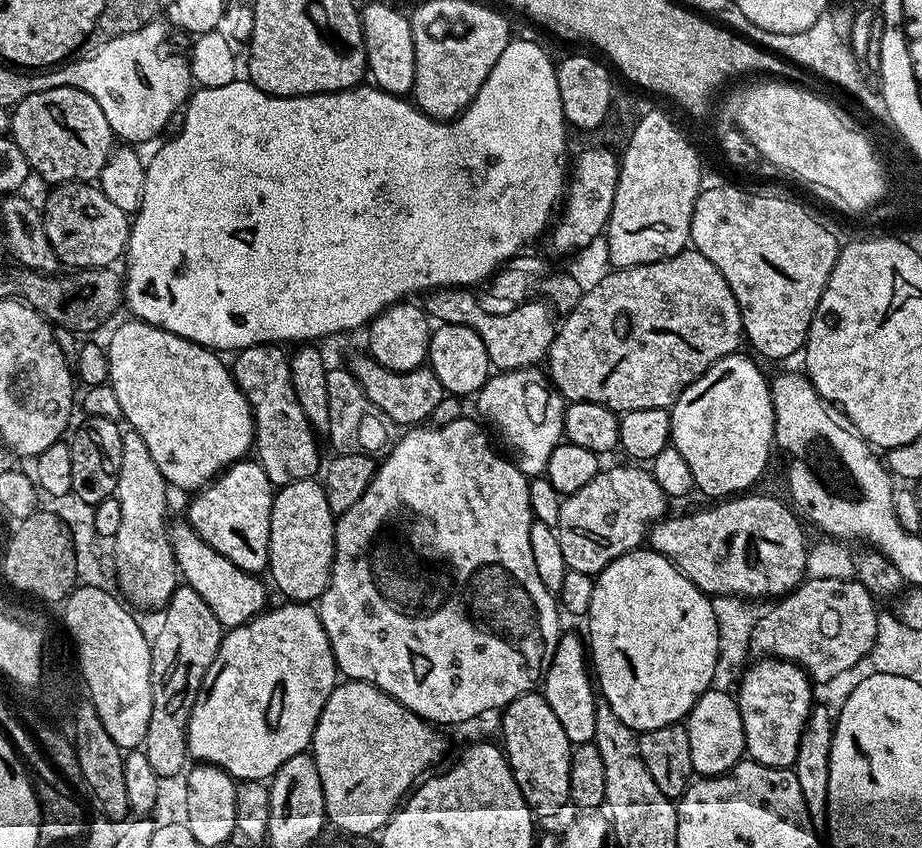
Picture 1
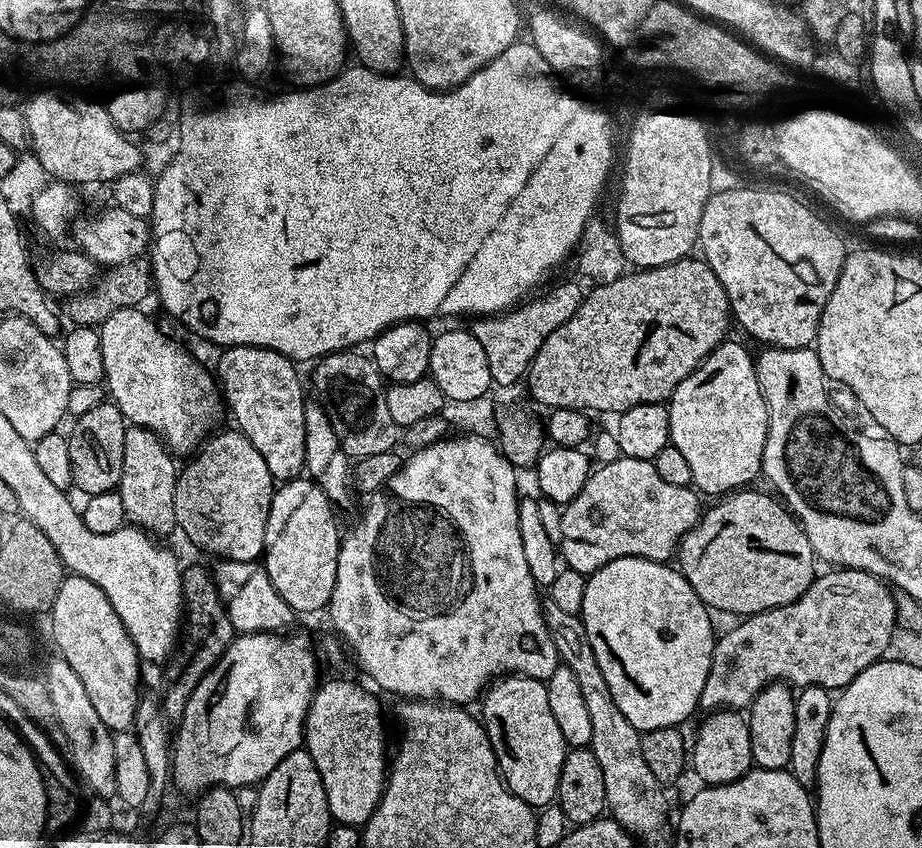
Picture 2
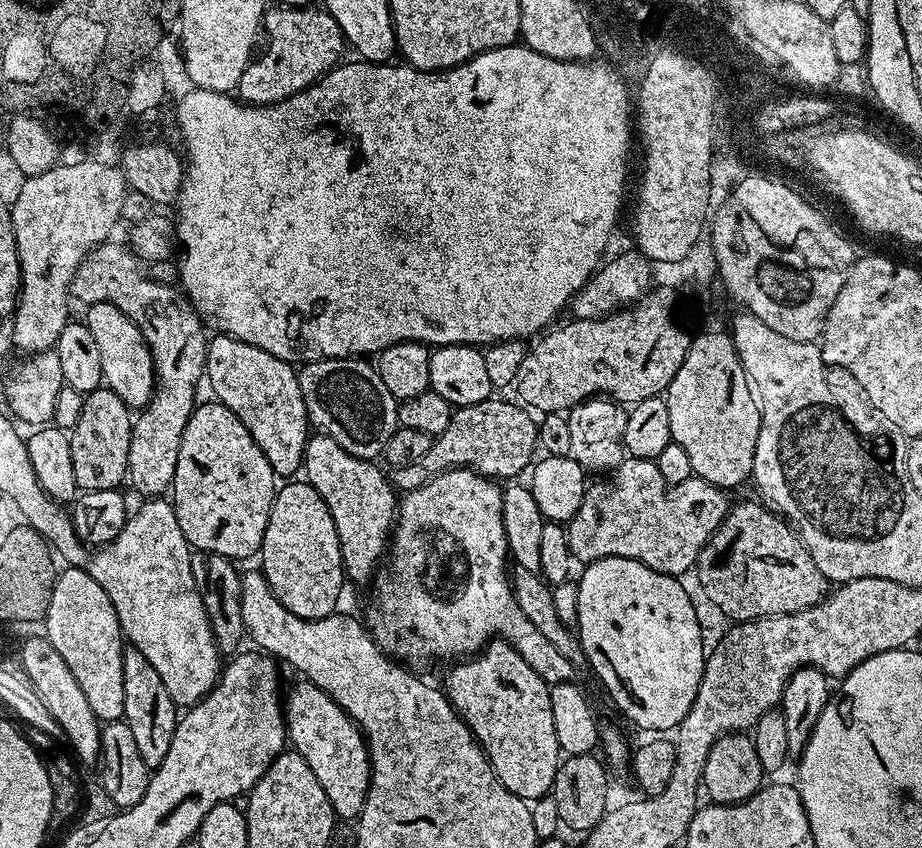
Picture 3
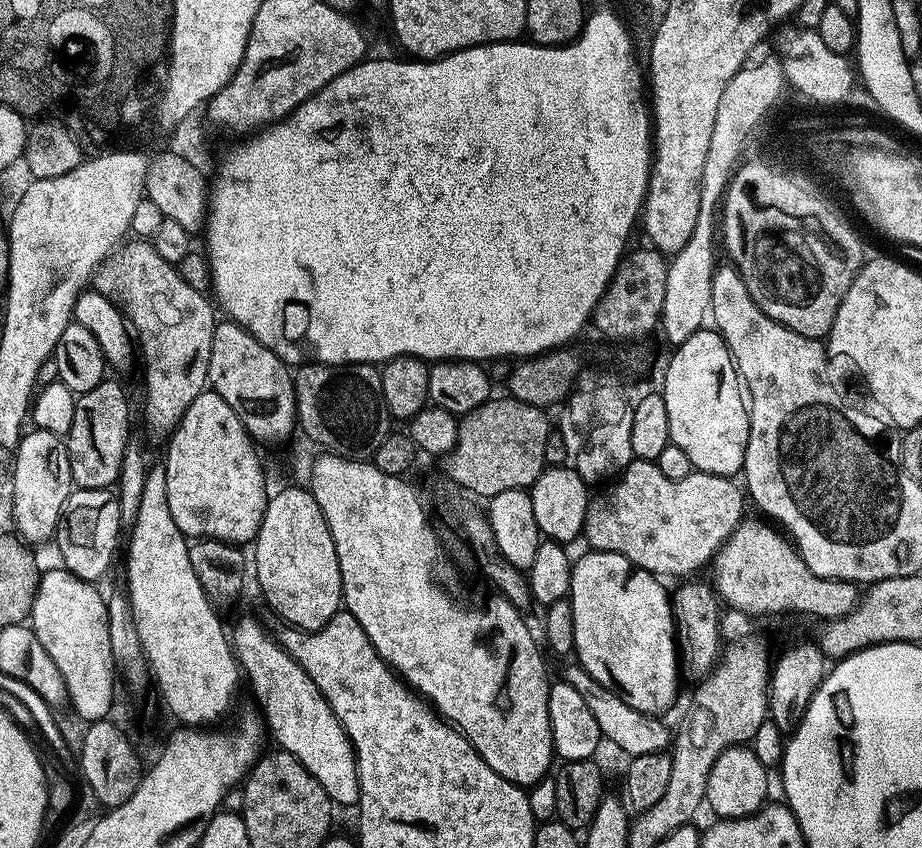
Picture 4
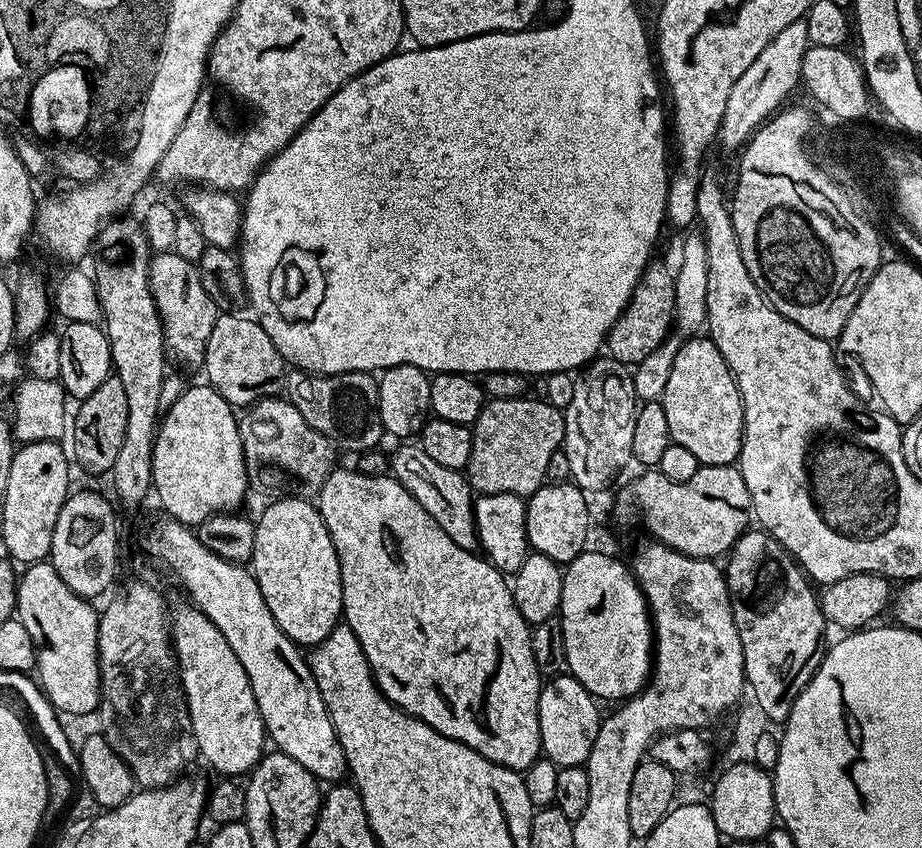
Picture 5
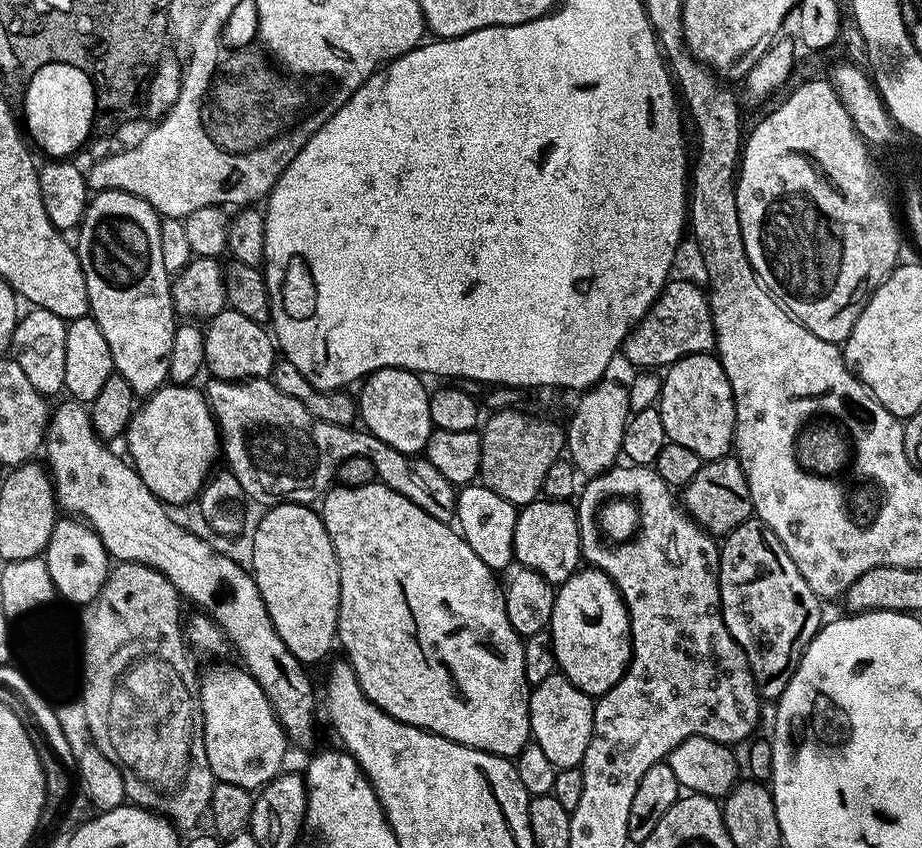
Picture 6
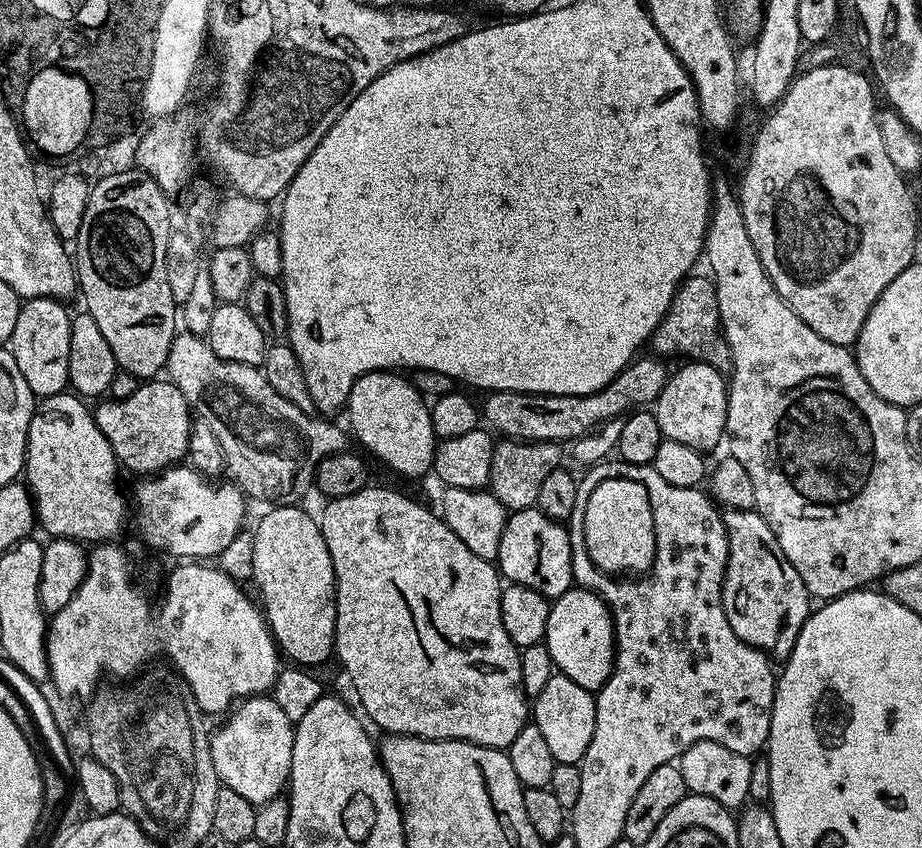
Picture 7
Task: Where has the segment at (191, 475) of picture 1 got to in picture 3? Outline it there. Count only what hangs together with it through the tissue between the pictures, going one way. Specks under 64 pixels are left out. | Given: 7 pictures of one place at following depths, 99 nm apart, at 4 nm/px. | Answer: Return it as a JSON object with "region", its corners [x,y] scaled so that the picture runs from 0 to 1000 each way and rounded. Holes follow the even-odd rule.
{"region":[[[123,358],[94,360],[93,381],[98,394],[106,402],[106,413],[111,417],[112,452],[132,474],[137,474],[140,482],[152,483],[157,476],[165,473],[169,461],[169,433],[165,429],[165,419],[161,412],[161,404],[150,389],[150,384],[128,361]]]}

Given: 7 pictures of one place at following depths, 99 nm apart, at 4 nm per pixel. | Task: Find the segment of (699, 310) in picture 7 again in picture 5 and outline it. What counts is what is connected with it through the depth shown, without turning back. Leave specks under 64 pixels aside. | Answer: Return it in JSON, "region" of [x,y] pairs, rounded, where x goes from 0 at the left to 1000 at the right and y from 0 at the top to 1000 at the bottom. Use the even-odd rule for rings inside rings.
{"region":[[[706,308],[698,317],[696,328],[689,337],[688,347],[679,366],[659,390],[656,412],[663,423],[678,432],[693,429],[705,415],[711,413],[728,393],[732,366],[732,324],[730,320],[714,309]]]}

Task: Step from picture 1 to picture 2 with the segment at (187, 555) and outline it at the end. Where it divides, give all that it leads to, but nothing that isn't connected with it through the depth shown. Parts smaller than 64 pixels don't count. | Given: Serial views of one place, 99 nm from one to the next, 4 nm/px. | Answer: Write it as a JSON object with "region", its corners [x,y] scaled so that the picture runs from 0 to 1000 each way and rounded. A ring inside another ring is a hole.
{"region":[[[240,659],[232,670],[234,695],[243,711],[245,724],[249,729],[253,742],[257,746],[297,745],[307,746],[323,731],[322,723],[308,709],[306,700],[297,696],[297,686],[293,686],[293,677],[289,677],[285,664],[277,660]]]}

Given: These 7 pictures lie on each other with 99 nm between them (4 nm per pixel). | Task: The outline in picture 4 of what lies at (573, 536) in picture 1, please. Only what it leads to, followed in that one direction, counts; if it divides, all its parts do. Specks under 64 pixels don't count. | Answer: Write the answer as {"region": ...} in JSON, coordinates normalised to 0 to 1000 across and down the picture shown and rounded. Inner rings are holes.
{"region":[[[687,541],[684,547],[677,555],[672,557],[661,570],[661,575],[656,578],[652,585],[643,584],[641,586],[638,605],[633,612],[633,626],[631,629],[632,636],[638,636],[637,645],[649,651],[665,651],[666,653],[675,653],[678,658],[687,665],[687,667],[694,670],[698,675],[706,675],[713,682],[721,682],[720,679],[742,679],[738,682],[746,682],[749,675],[755,675],[759,669],[767,666],[769,662],[777,654],[777,650],[789,639],[795,625],[802,620],[803,614],[808,612],[809,604],[807,604],[807,590],[809,594],[809,585],[805,579],[804,572],[797,565],[789,561],[775,561],[774,559],[766,559],[765,557],[752,555],[744,564],[739,566],[728,566],[722,564],[722,559],[718,559],[718,554],[714,554],[714,550],[706,542]]]}

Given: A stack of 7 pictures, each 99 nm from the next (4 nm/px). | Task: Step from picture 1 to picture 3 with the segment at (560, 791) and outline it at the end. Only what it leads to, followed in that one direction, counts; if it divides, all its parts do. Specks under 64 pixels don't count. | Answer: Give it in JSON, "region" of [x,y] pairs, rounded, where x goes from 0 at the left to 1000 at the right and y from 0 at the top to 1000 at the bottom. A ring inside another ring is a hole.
{"region":[[[546,757],[530,758],[520,771],[504,777],[502,781],[491,782],[490,785],[491,788],[487,790],[482,807],[479,805],[480,815],[484,817],[487,828],[490,829],[490,834],[493,835],[498,844],[508,853],[508,858],[512,862],[512,867],[516,869],[517,877],[525,883],[525,890],[534,900],[534,912],[542,919],[544,927],[549,927],[549,932],[553,932],[559,939],[567,943],[576,946],[595,938],[610,895],[610,888],[605,880],[605,866],[601,866],[601,842],[597,838],[597,818],[599,817],[597,808],[584,796],[579,790],[579,785],[575,785],[575,781],[570,781],[570,776],[566,776],[566,771],[562,771],[562,767],[557,767],[554,759],[548,759]]]}

